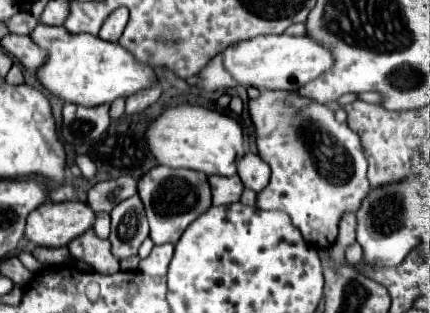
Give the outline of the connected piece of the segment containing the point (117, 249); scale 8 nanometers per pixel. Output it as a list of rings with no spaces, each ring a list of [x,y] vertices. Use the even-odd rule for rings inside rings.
[[[139,193],[123,199],[111,211],[111,249],[113,255],[123,261],[131,255],[137,255],[139,245],[149,237],[147,217]]]

